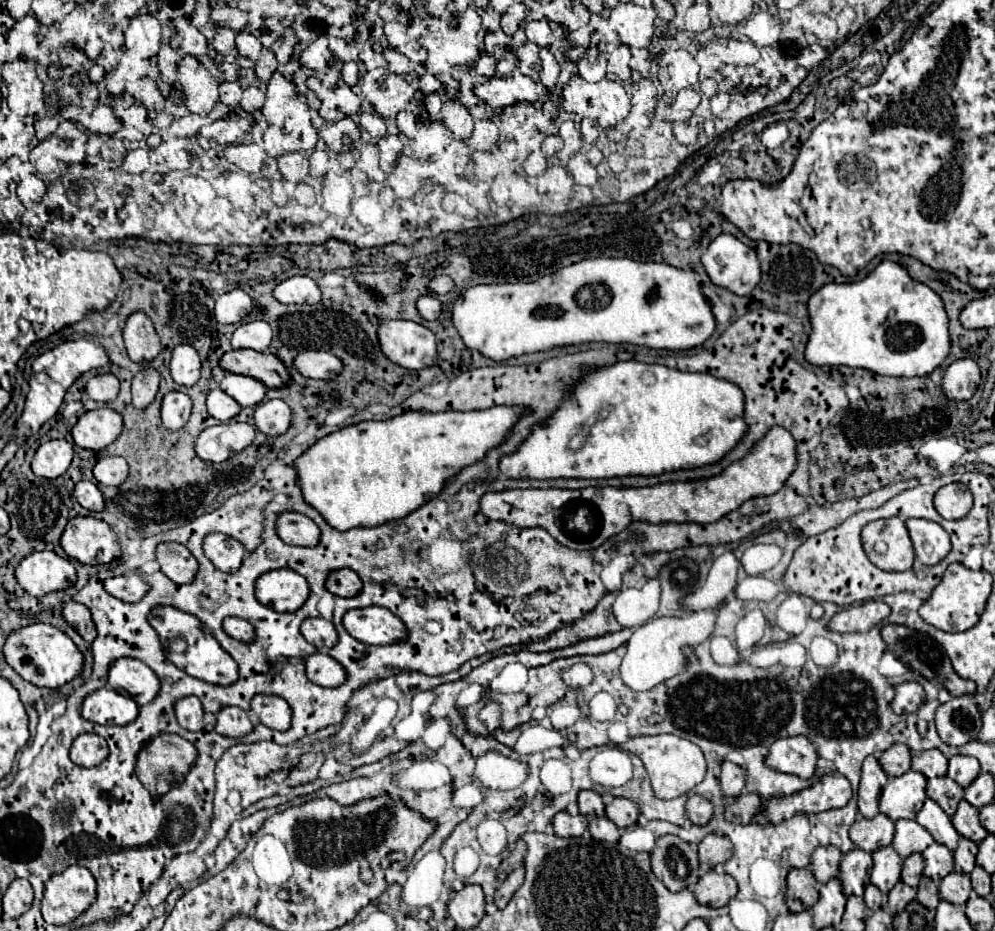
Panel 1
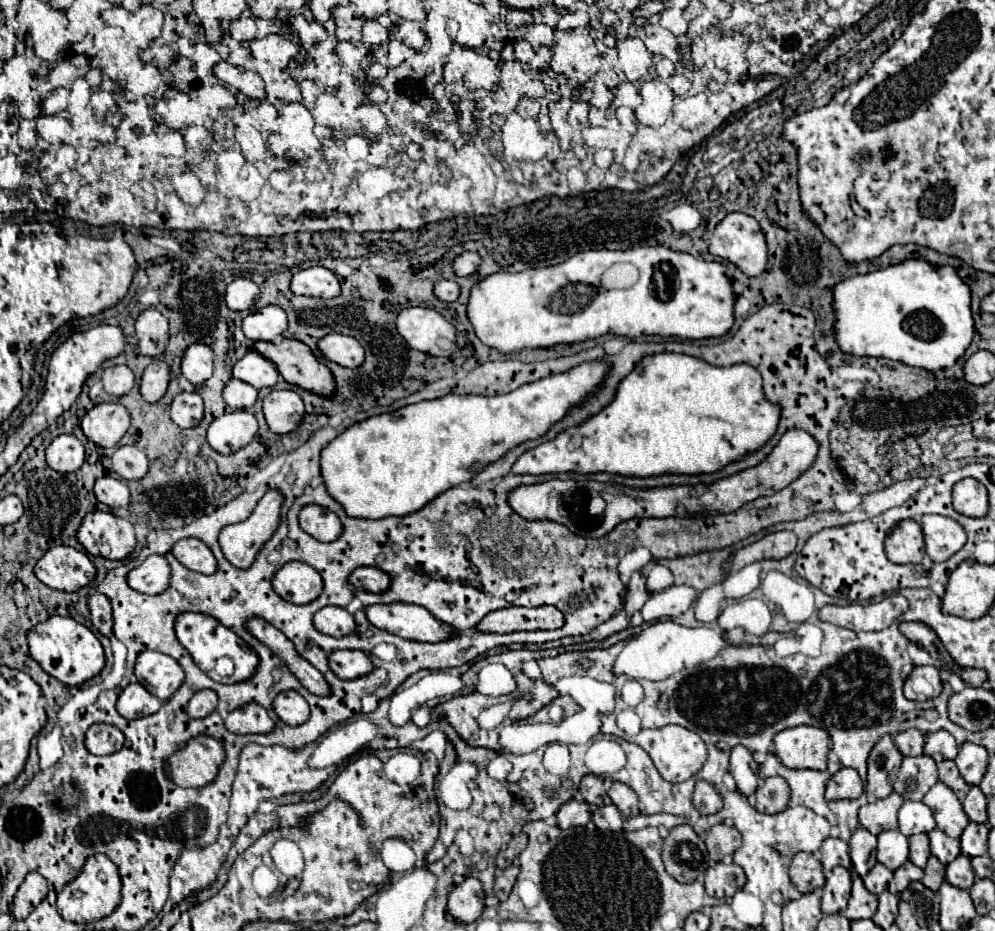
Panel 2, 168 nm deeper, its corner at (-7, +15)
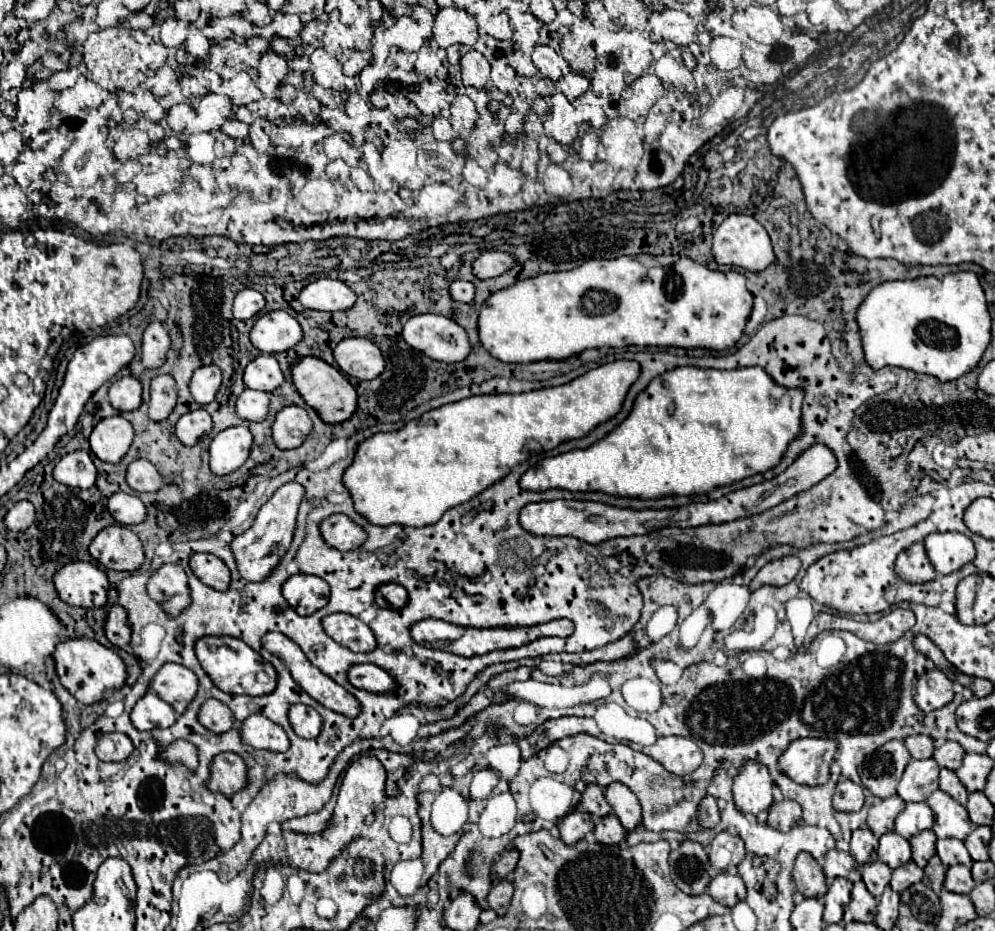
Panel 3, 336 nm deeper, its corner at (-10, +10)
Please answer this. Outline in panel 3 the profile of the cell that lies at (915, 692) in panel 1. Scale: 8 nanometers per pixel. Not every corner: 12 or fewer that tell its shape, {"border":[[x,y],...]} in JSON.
{"border":[[943,671],[923,673],[915,705],[929,713],[953,699]]}

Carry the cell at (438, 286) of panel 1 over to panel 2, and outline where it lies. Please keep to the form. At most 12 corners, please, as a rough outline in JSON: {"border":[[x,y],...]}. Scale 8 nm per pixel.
{"border":[[464,252],[454,260],[456,276],[470,276],[482,262],[480,254]]}

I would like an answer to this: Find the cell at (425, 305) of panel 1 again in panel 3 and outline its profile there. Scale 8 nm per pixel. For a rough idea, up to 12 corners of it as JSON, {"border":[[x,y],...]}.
{"border":[[453,281],[449,295],[471,303],[475,287],[469,281]]}

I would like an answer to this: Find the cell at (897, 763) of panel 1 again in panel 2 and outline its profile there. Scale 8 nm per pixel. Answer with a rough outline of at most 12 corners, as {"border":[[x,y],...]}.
{"border":[[906,730],[894,738],[904,756],[922,756],[924,736]]}

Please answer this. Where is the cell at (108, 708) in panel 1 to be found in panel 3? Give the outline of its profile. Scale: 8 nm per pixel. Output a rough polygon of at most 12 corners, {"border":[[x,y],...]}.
{"border":[[147,691],[131,711],[139,731],[171,727],[177,713]]}

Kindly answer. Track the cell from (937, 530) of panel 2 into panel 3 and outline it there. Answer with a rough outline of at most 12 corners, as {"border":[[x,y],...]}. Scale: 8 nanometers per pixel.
{"border":[[957,531],[931,533],[925,551],[937,573],[949,575],[975,557]]}

